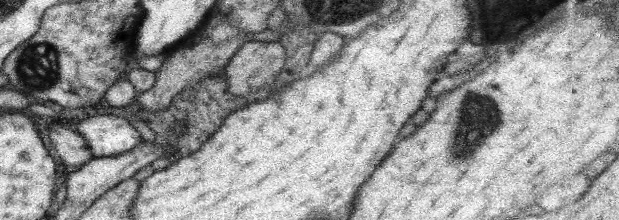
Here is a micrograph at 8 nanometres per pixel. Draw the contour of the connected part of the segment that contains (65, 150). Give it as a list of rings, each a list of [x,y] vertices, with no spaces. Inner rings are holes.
[[[54,120],[48,124],[48,143],[65,166],[78,167],[92,159],[92,153],[80,134],[68,130],[64,124],[56,123]]]

